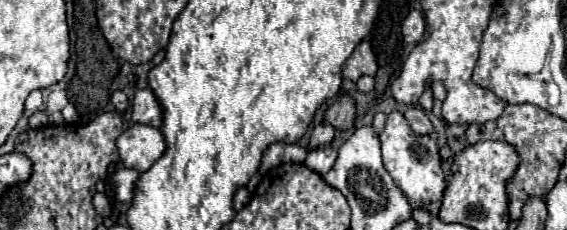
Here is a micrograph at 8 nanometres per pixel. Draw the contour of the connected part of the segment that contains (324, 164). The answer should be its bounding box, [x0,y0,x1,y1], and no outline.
[304,146,338,174]

